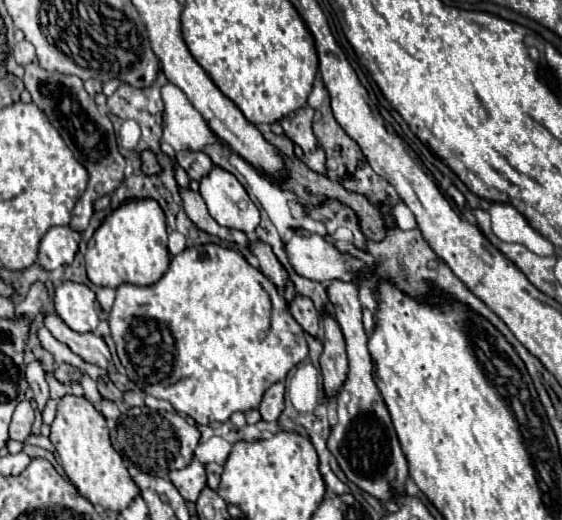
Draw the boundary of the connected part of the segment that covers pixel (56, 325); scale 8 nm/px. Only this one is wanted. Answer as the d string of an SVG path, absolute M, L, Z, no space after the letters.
M46 312L44 314L44 326L52 332L52 336L66 344L74 354L78 354L82 360L86 362L92 362L92 364L98 364L102 368L108 368L110 372L116 372L116 366L112 362L112 356L110 356L110 350L106 346L106 342L98 336L98 334L92 334L92 332L86 332L86 334L78 334L74 330L70 330L56 314L52 312Z

